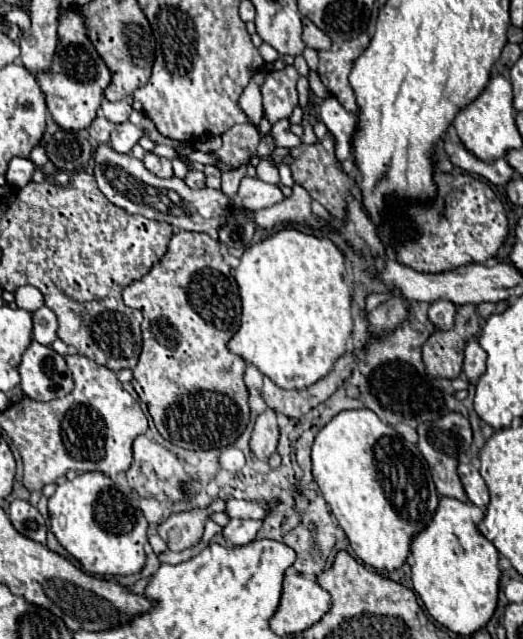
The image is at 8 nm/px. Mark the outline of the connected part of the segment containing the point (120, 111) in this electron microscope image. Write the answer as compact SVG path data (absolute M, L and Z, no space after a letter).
M104 101L102 103L102 111L104 111L104 117L112 123L124 123L128 121L130 113L132 113L132 107L128 101Z

